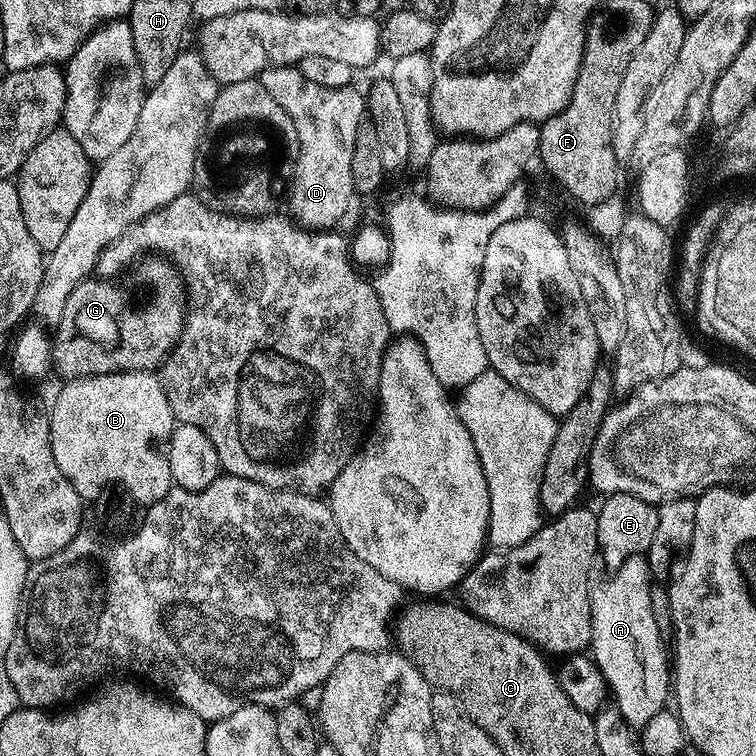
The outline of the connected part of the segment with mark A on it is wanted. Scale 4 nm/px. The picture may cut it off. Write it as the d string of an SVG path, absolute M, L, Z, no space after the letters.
M643 555L627 556L615 565L616 573L591 585L592 589L592 642L590 655L602 670L608 691L616 700L614 707L633 730L644 727L654 714L658 714L670 700L670 656L666 651L665 637L654 622L654 610L650 610L650 586L654 582L648 571L648 561Z

